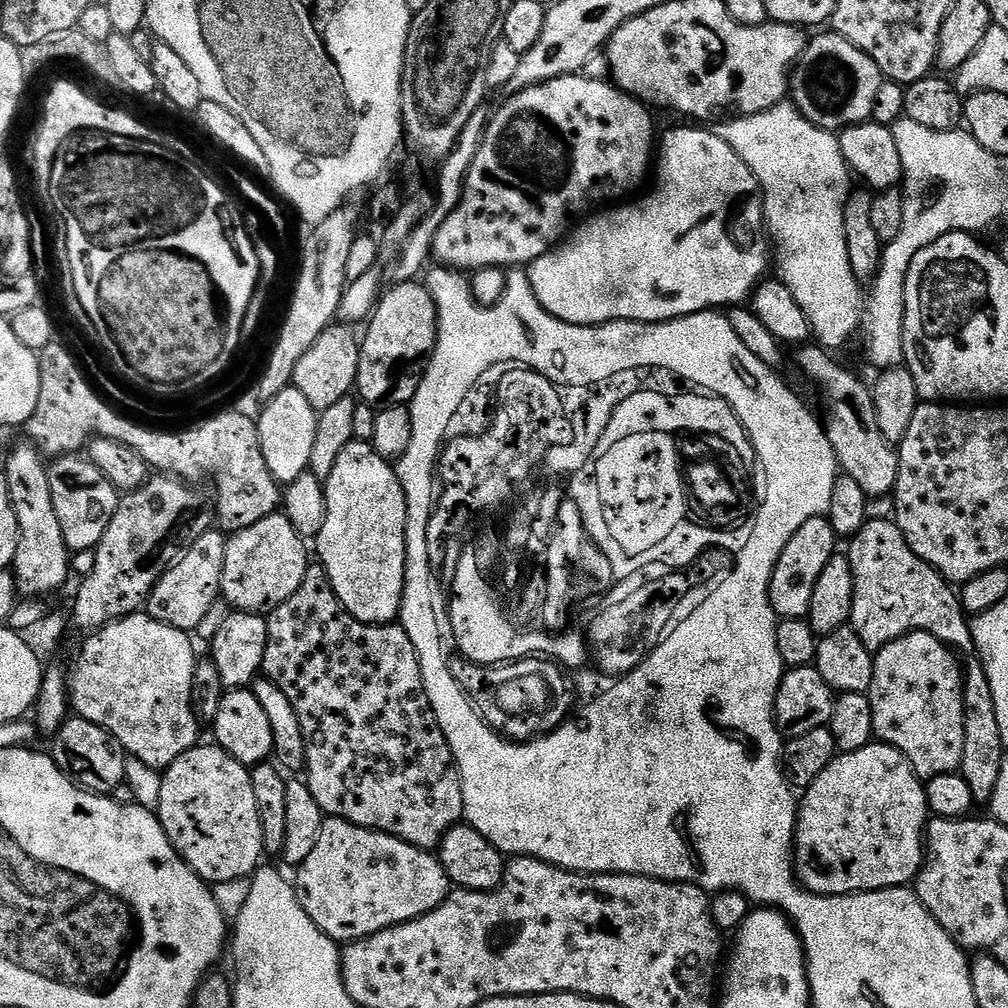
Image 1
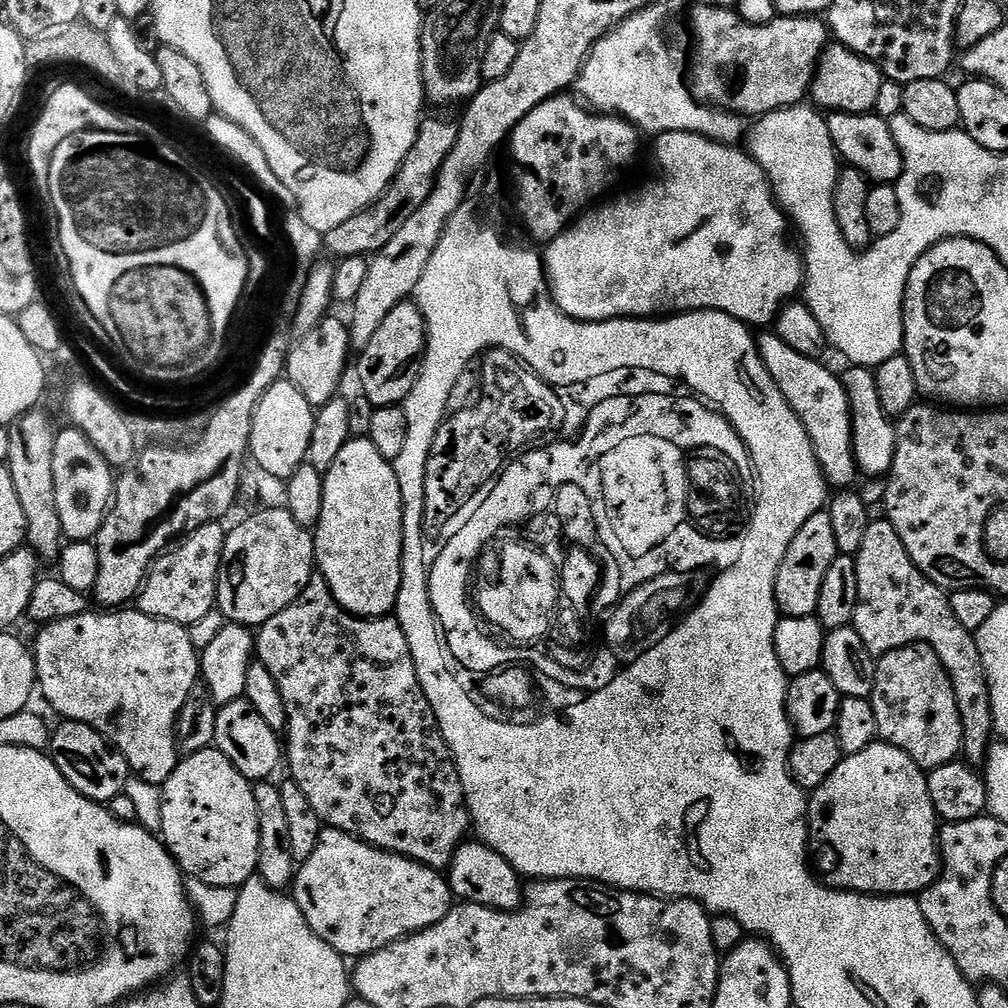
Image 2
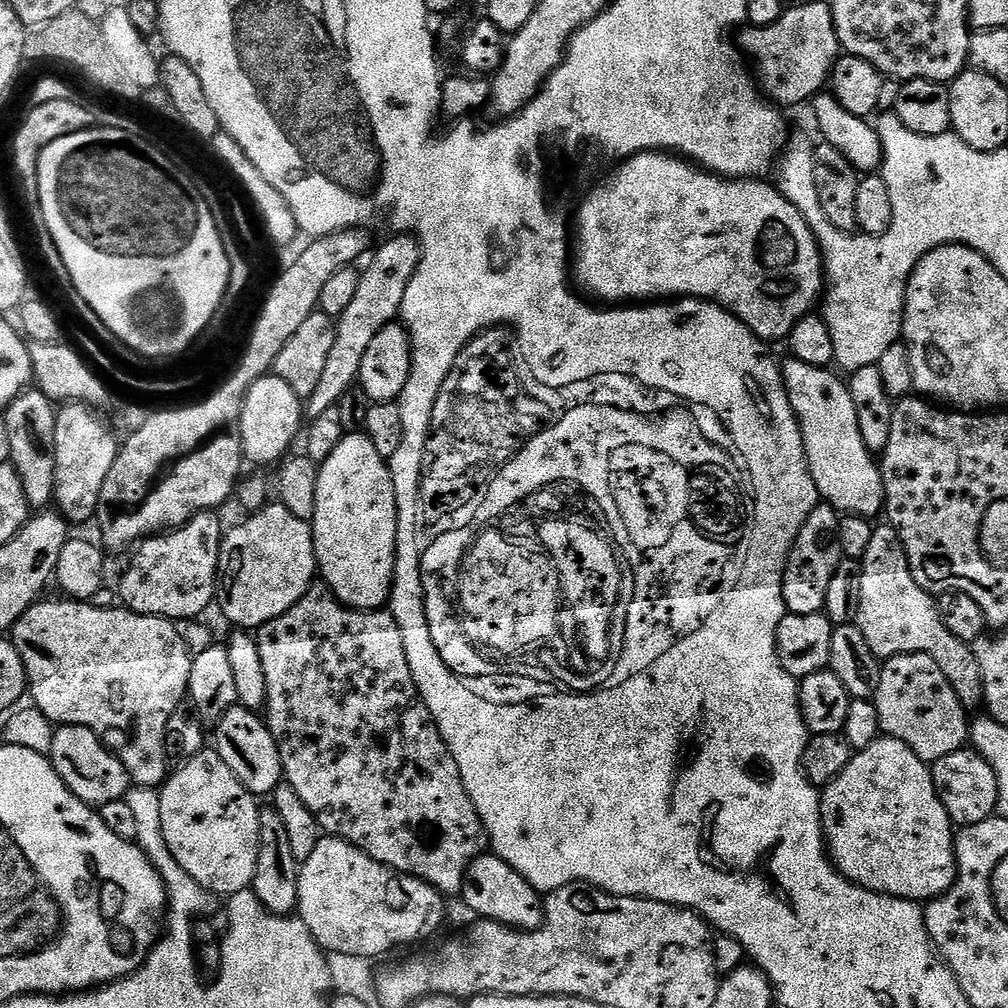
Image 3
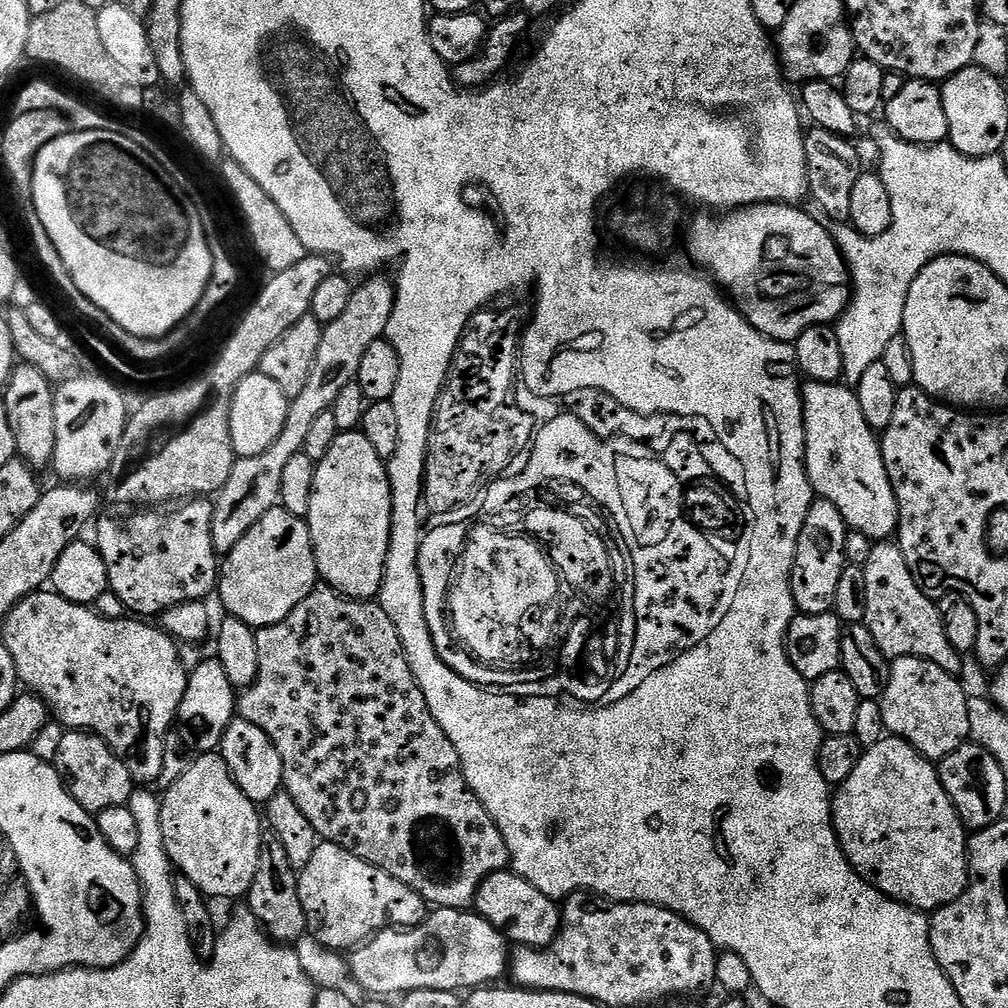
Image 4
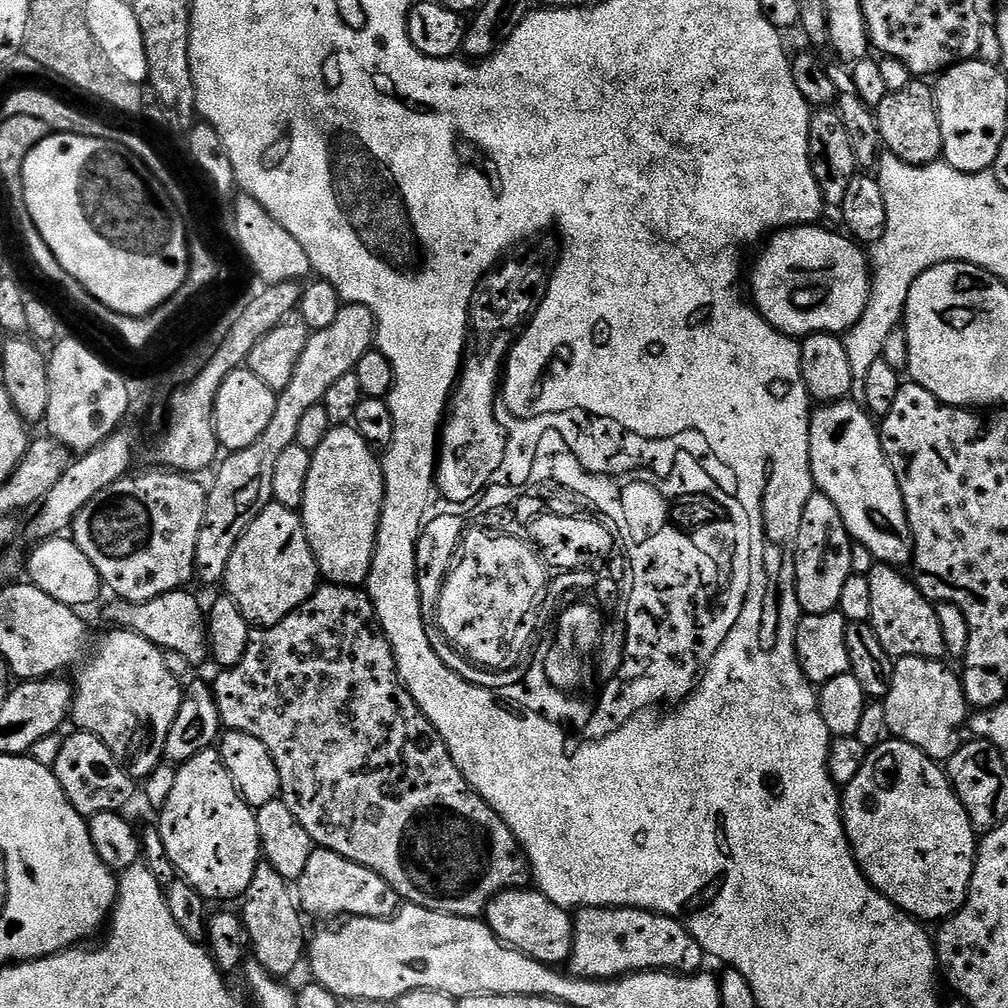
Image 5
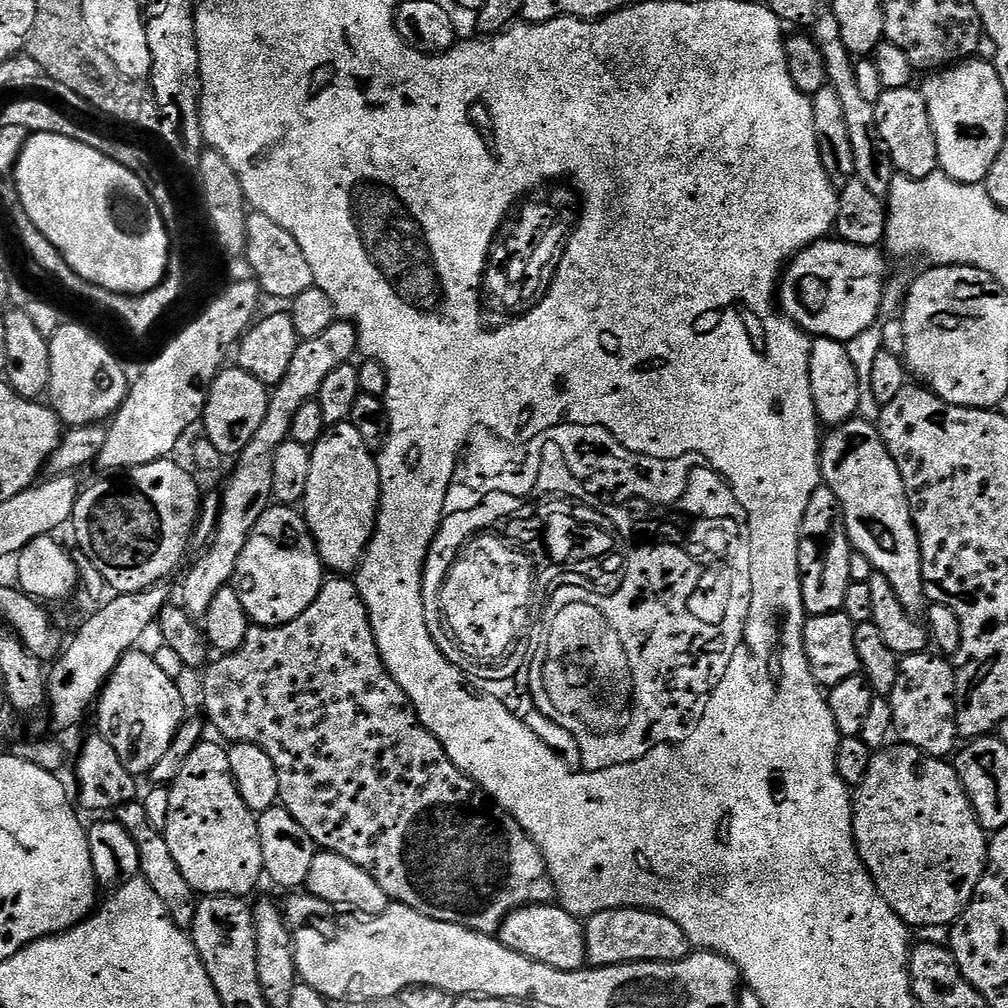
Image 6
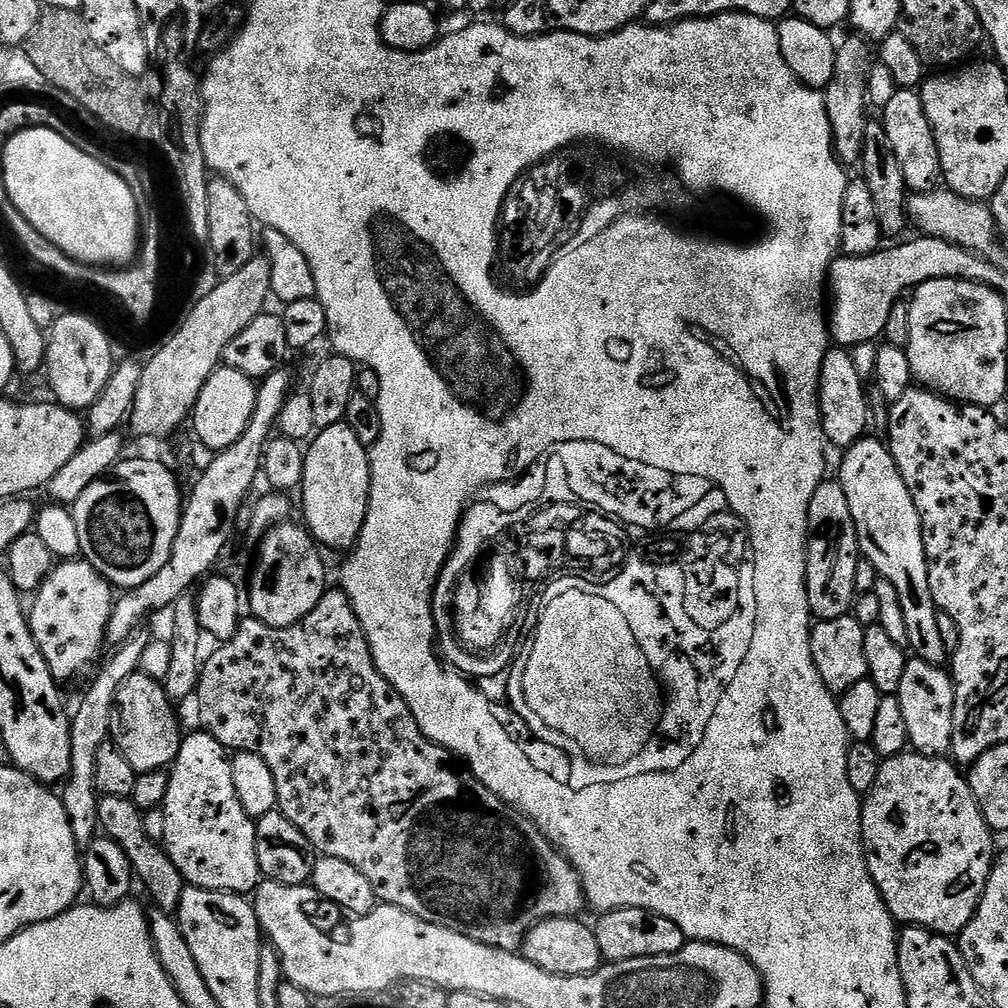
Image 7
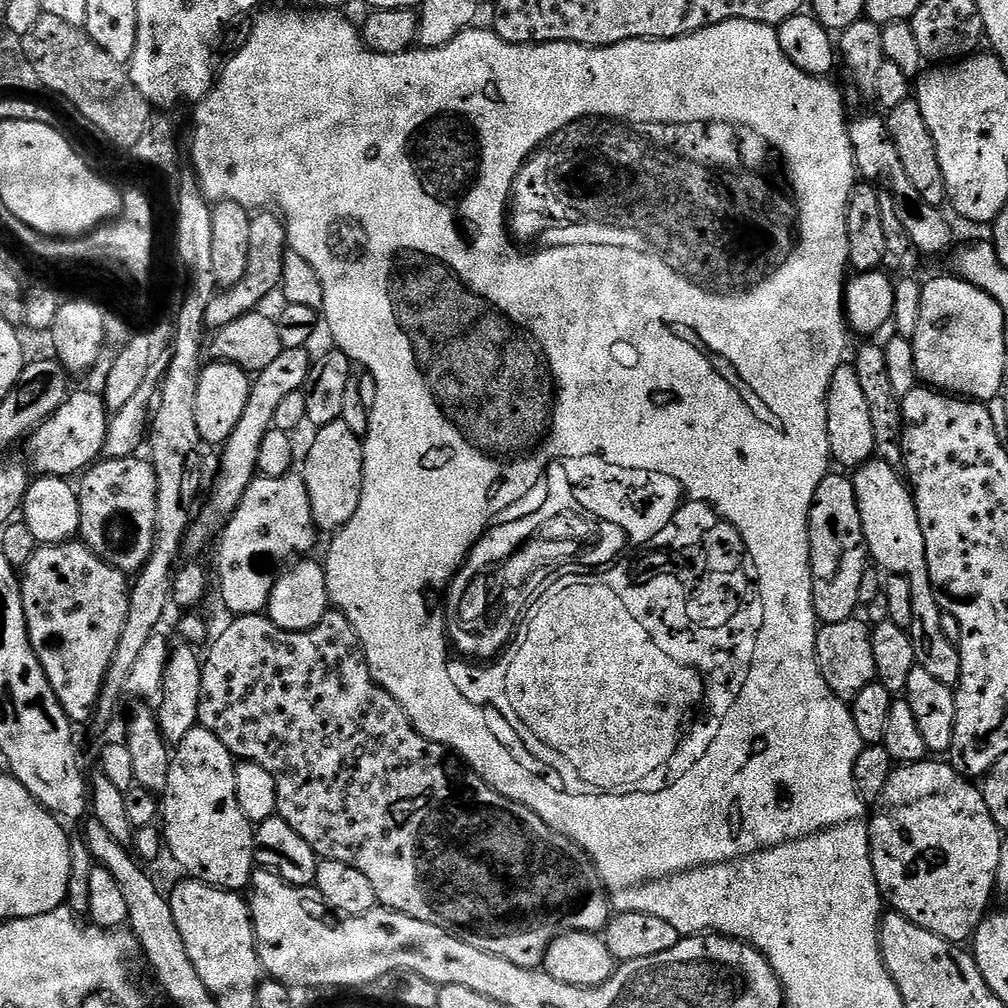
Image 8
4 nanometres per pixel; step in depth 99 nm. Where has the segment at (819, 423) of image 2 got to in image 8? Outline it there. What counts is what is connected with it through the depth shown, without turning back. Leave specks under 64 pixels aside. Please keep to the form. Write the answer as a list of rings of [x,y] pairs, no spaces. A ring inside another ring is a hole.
[[[873,458],[855,469],[851,481],[869,557],[885,573],[904,576],[910,582],[912,617],[907,630],[914,642],[916,666],[938,678],[938,682],[955,686],[960,680],[960,649],[947,640],[946,634],[942,634],[940,598],[930,582],[926,566],[926,542],[922,538],[916,504],[912,500],[905,477],[897,469],[891,468],[885,460]]]

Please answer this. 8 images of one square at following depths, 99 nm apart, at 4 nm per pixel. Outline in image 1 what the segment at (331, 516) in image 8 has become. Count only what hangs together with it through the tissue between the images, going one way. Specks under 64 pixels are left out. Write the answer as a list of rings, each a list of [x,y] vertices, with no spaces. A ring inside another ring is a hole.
[[[352,440],[346,450],[338,457],[338,462],[334,462],[334,470],[330,470],[327,480],[324,481],[324,493],[326,494],[326,522],[322,522],[322,530],[314,538],[318,563],[326,570],[326,574],[332,583],[334,594],[340,600],[347,612],[356,620],[361,620],[364,624],[375,624],[383,626],[391,624],[399,617],[400,607],[404,601],[404,583],[406,582],[406,566],[408,565],[408,503],[404,487],[400,481],[400,475],[389,461],[384,460],[372,449],[371,444],[361,440]]]

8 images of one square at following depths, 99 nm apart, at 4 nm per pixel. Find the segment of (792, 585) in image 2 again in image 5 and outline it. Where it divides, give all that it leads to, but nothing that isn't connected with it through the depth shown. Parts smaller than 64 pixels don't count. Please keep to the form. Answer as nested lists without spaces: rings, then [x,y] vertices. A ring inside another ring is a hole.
[[[814,494],[806,502],[802,535],[796,541],[796,593],[801,613],[813,616],[839,609],[842,589],[853,576],[852,545],[854,541],[838,514],[838,506],[823,494]]]

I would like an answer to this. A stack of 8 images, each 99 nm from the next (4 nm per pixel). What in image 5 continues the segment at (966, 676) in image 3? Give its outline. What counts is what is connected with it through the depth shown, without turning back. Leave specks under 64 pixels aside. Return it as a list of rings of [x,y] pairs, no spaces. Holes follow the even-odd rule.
[[[877,563],[867,575],[870,582],[872,629],[882,642],[882,650],[893,658],[924,656],[927,660],[944,660],[946,642],[942,642],[942,626],[938,626],[936,604],[921,594],[911,579],[903,576],[899,567]]]

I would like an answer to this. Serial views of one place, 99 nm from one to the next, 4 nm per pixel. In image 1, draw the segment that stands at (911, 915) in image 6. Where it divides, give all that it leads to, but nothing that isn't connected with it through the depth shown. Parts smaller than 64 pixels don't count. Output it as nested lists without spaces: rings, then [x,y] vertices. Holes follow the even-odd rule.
[[[873,742],[867,744],[862,750],[837,754],[830,762],[830,766],[826,766],[826,770],[822,770],[822,774],[818,774],[818,778],[814,778],[814,782],[803,793],[804,800],[802,796],[798,804],[794,867],[799,884],[808,892],[813,892],[819,896],[853,896],[856,892],[877,892],[883,888],[903,888],[911,885],[924,864],[926,825],[930,819],[924,785],[925,781],[917,776],[912,768],[912,763],[897,748],[892,748],[889,744]]]

